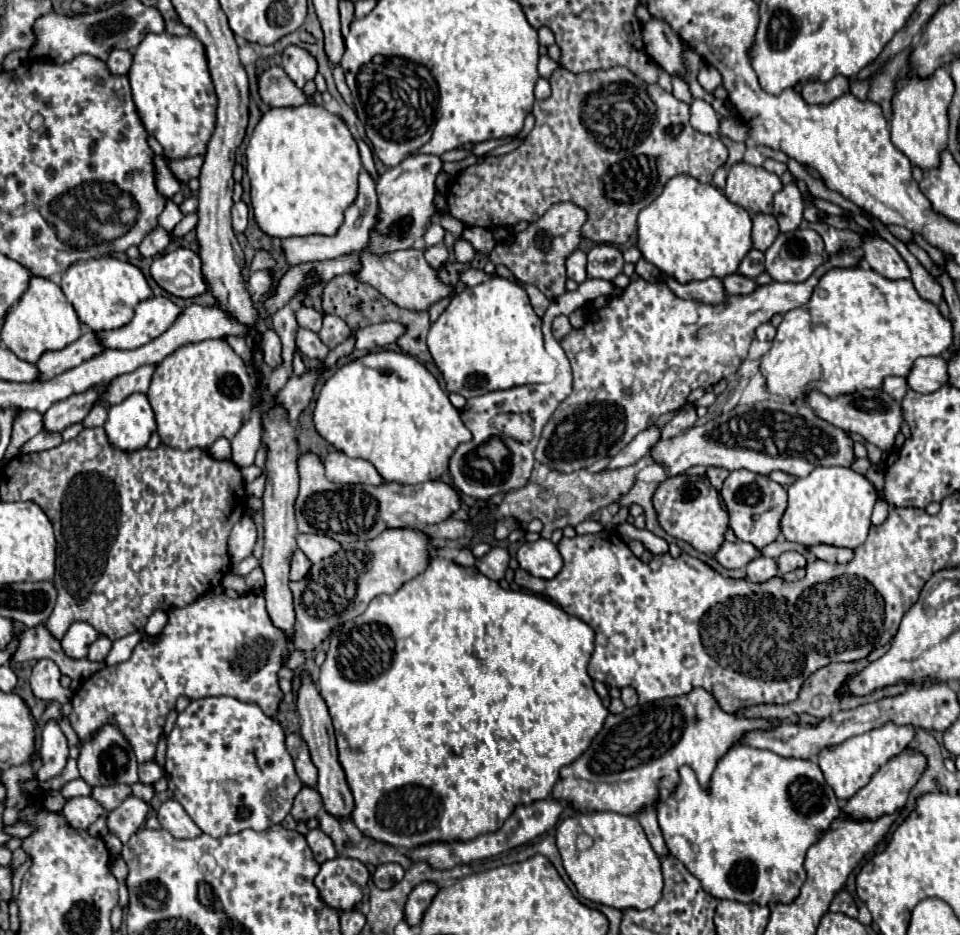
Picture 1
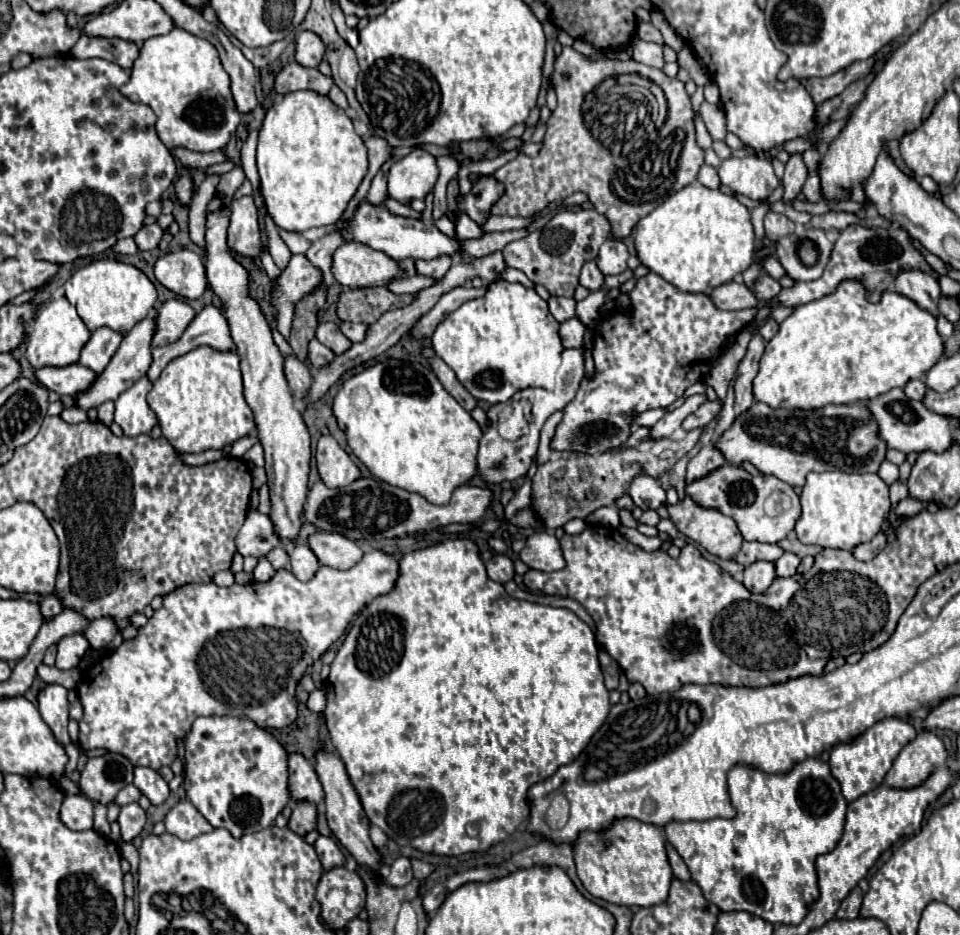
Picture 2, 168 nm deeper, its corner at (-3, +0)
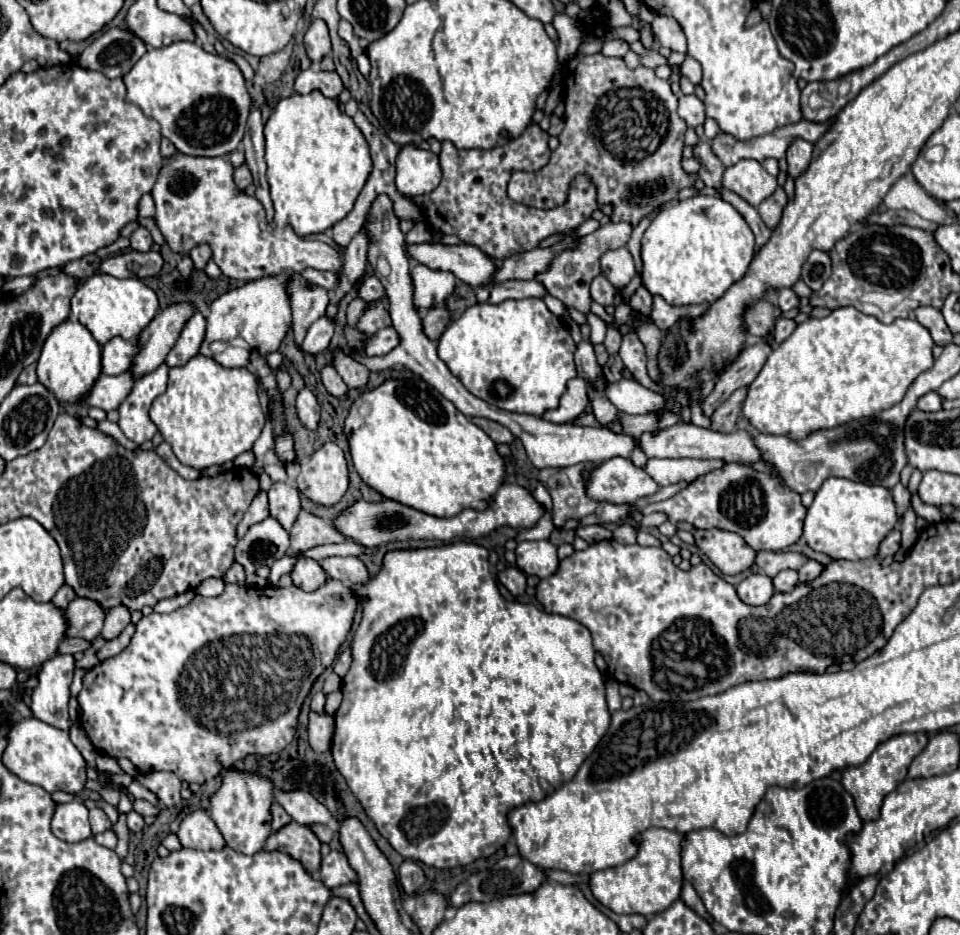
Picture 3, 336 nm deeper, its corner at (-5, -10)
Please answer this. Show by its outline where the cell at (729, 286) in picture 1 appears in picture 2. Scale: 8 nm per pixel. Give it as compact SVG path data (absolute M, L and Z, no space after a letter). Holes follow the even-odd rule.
M763 274L763 278L759 282L755 282L753 292L759 300L771 300L781 292L781 284L775 278L771 278L769 274Z

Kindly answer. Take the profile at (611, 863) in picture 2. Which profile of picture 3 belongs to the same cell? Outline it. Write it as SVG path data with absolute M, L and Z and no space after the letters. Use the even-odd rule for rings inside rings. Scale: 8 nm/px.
M649 828L641 832L635 838L635 844L639 848L635 858L631 858L623 866L615 866L591 874L589 888L593 896L615 914L653 916L663 912L681 894L681 884L683 884L681 846L679 846L681 838L683 836L679 832L661 830L661 828Z

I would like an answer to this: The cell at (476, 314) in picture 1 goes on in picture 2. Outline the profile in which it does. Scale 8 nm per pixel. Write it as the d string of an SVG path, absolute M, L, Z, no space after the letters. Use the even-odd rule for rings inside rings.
M495 280L483 298L465 302L451 312L433 332L435 354L457 374L459 382L477 398L489 404L507 402L515 392L525 388L555 388L555 374L561 366L563 344L559 338L559 322L551 316L547 302L531 288Z

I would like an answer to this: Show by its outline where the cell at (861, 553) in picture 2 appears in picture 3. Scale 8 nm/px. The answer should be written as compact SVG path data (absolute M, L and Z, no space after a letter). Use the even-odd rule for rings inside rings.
M895 528L895 530L889 532L889 536L879 544L879 554L877 554L877 558L893 556L893 554L899 550L899 540L901 540L901 532L899 532L899 528Z

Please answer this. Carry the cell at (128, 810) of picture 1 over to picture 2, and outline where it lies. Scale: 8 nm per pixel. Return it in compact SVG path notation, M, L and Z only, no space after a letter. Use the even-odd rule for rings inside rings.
M137 802L123 806L121 814L119 814L119 826L121 826L123 840L131 842L135 836L139 836L145 826L145 820L147 820L145 810Z

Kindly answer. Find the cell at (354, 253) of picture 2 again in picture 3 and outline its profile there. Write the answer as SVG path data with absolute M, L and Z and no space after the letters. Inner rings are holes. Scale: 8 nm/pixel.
M179 154L167 160L159 172L159 178L153 186L153 200L155 200L155 220L161 232L167 238L167 244L173 252L187 254L195 244L207 242L213 248L213 258L223 270L225 276L233 280L257 280L265 276L277 276L281 272L303 272L305 268L315 268L323 272L333 272L341 276L343 268L343 254L323 242L299 238L289 226L287 228L273 228L265 220L265 210L257 198L239 192L233 184L233 166L225 158L195 158Z

